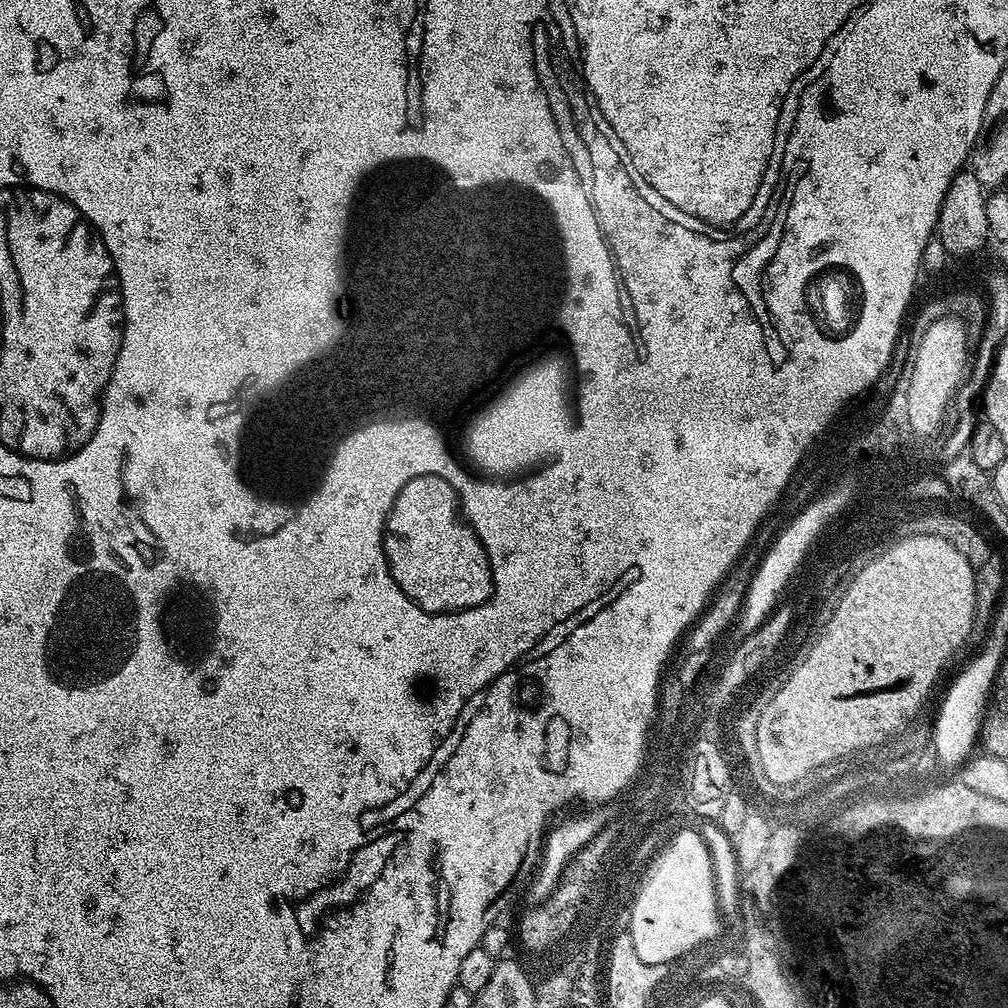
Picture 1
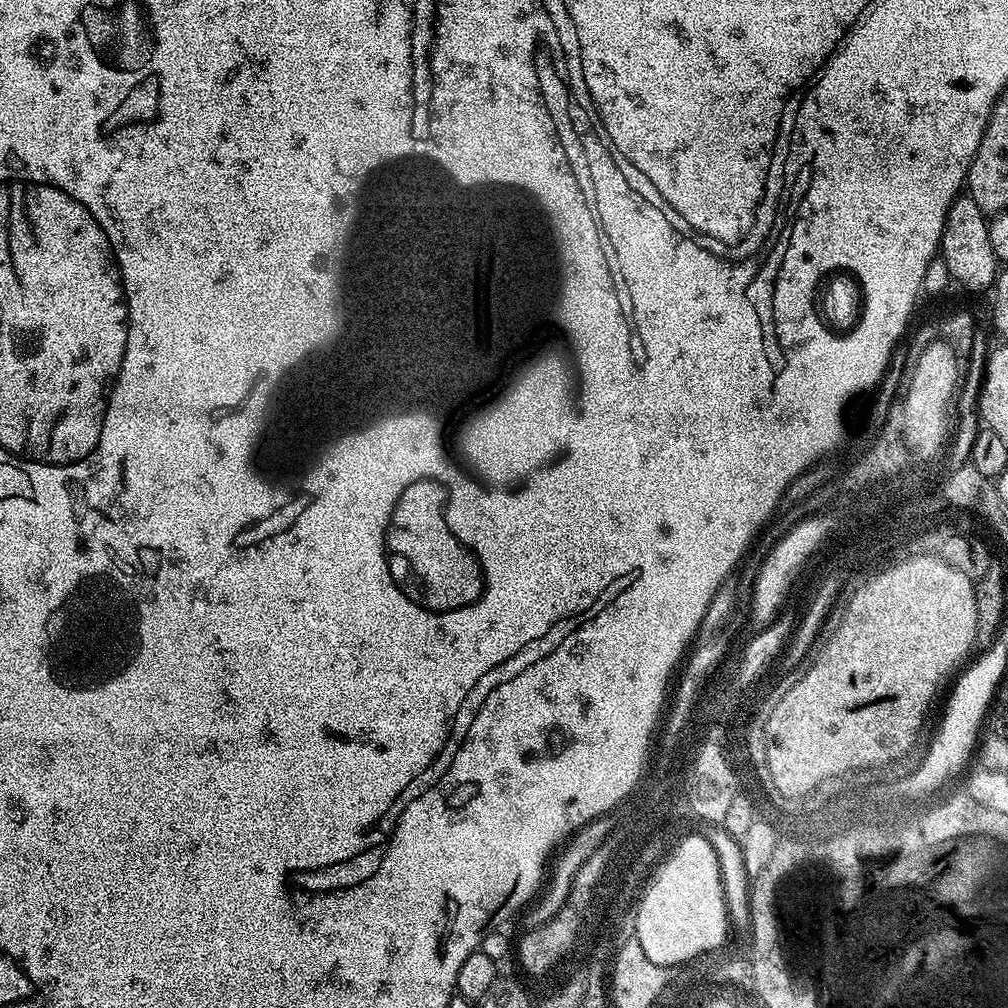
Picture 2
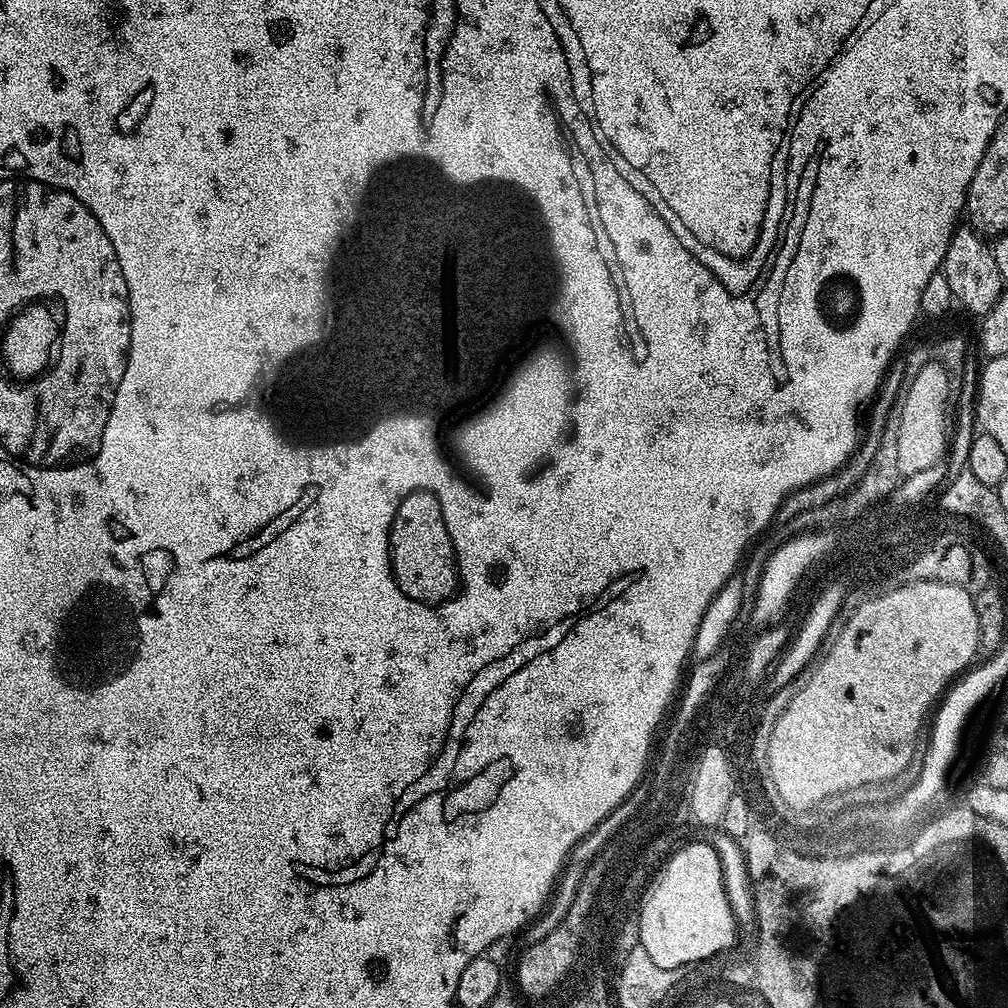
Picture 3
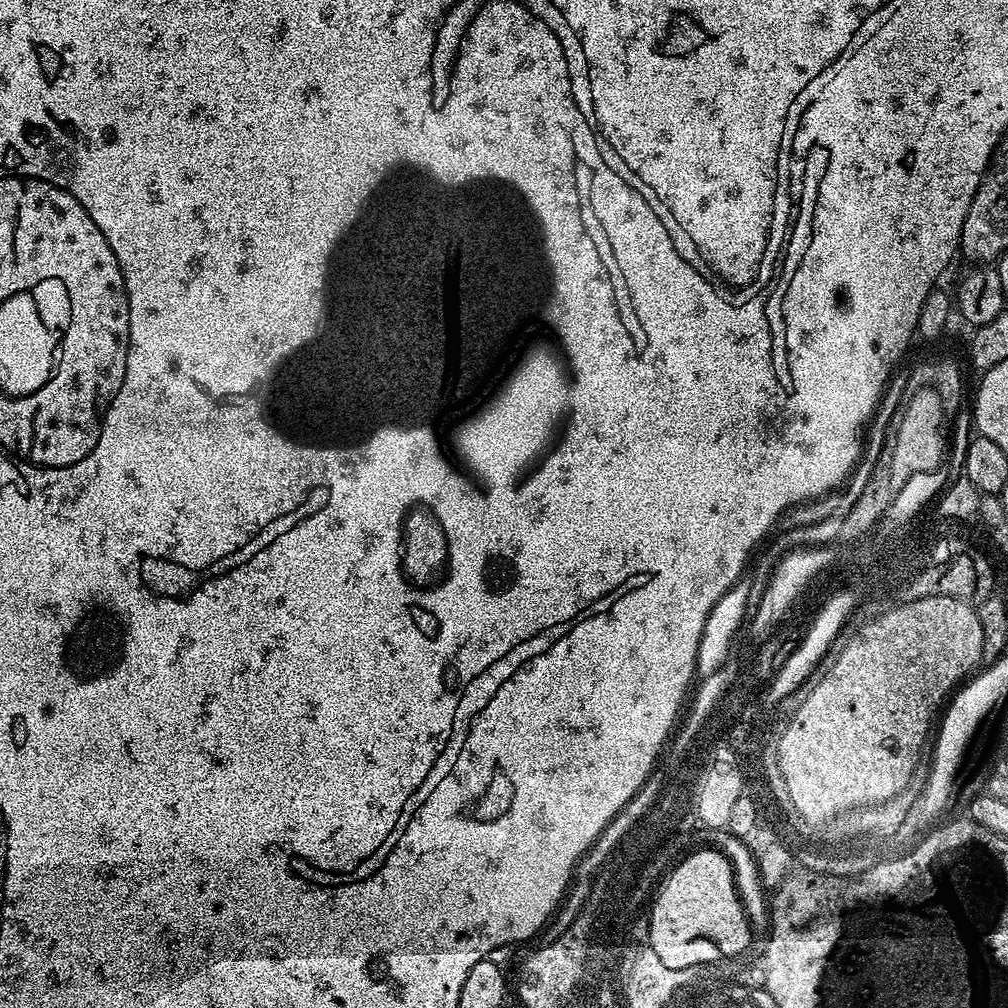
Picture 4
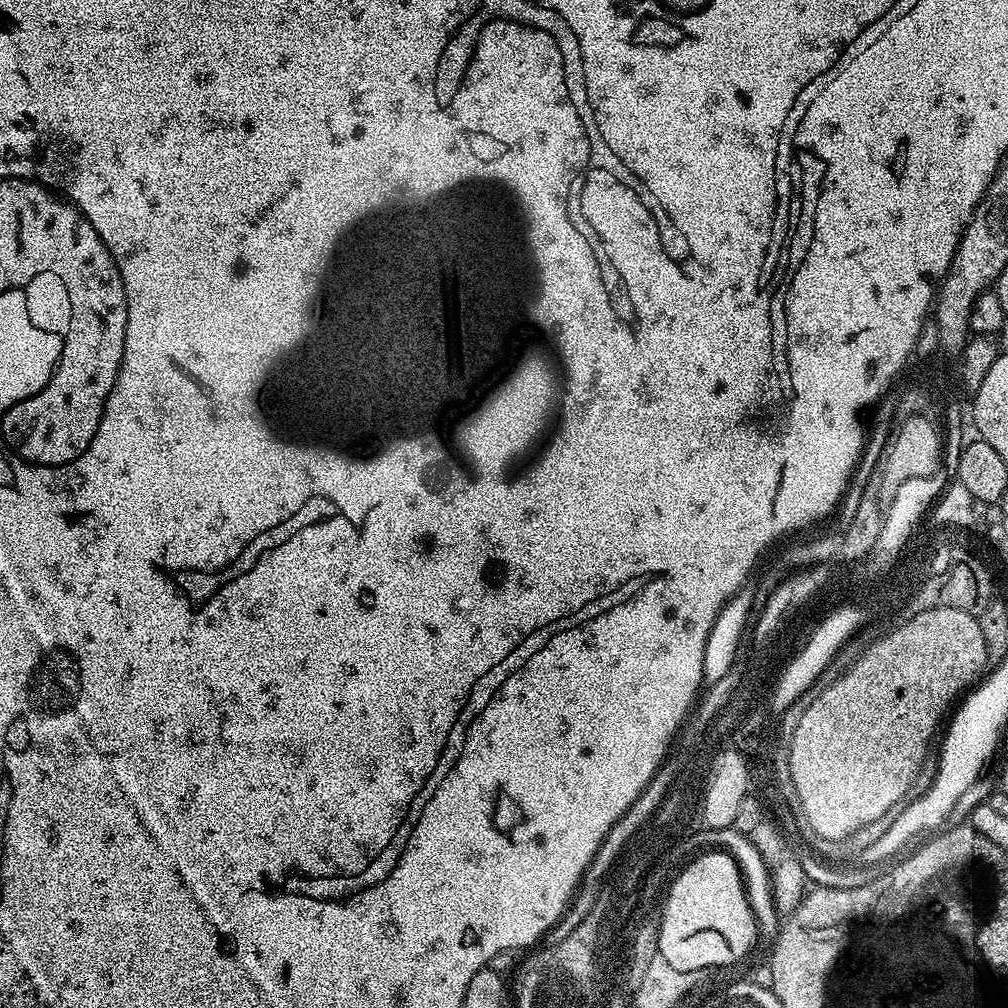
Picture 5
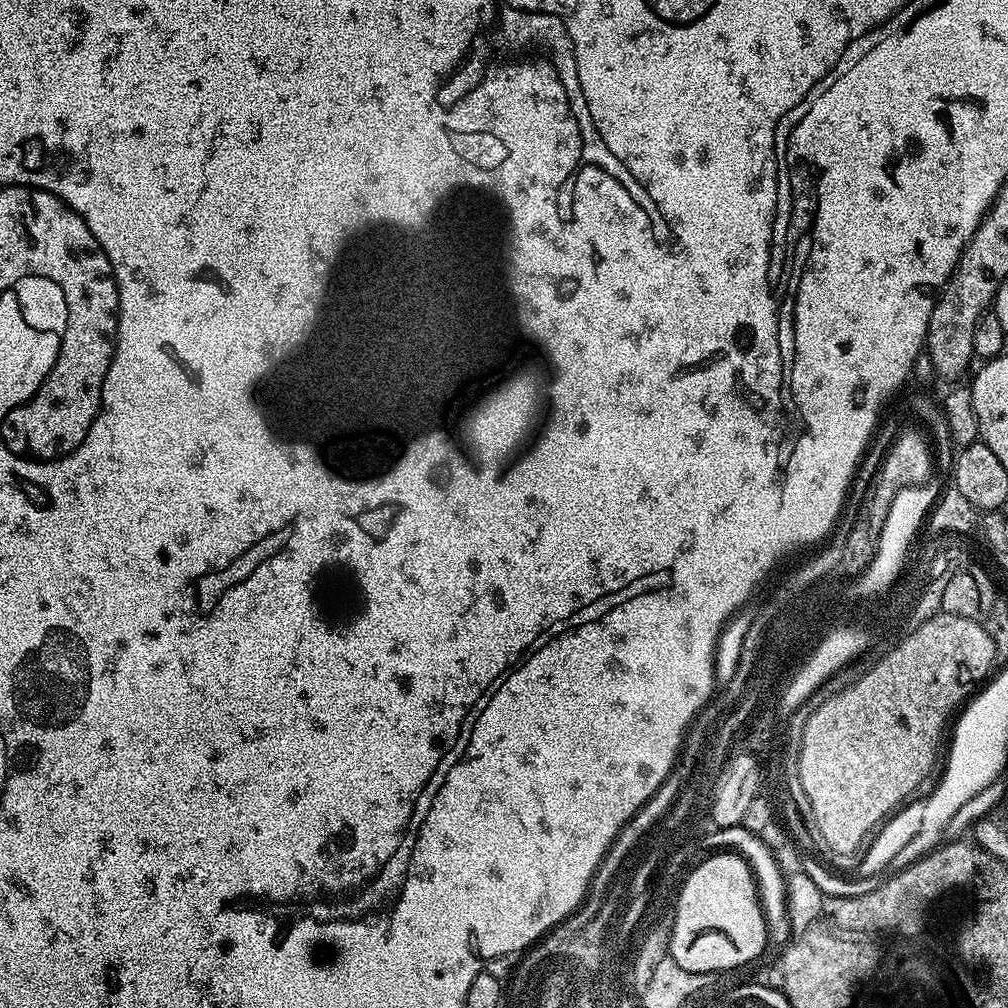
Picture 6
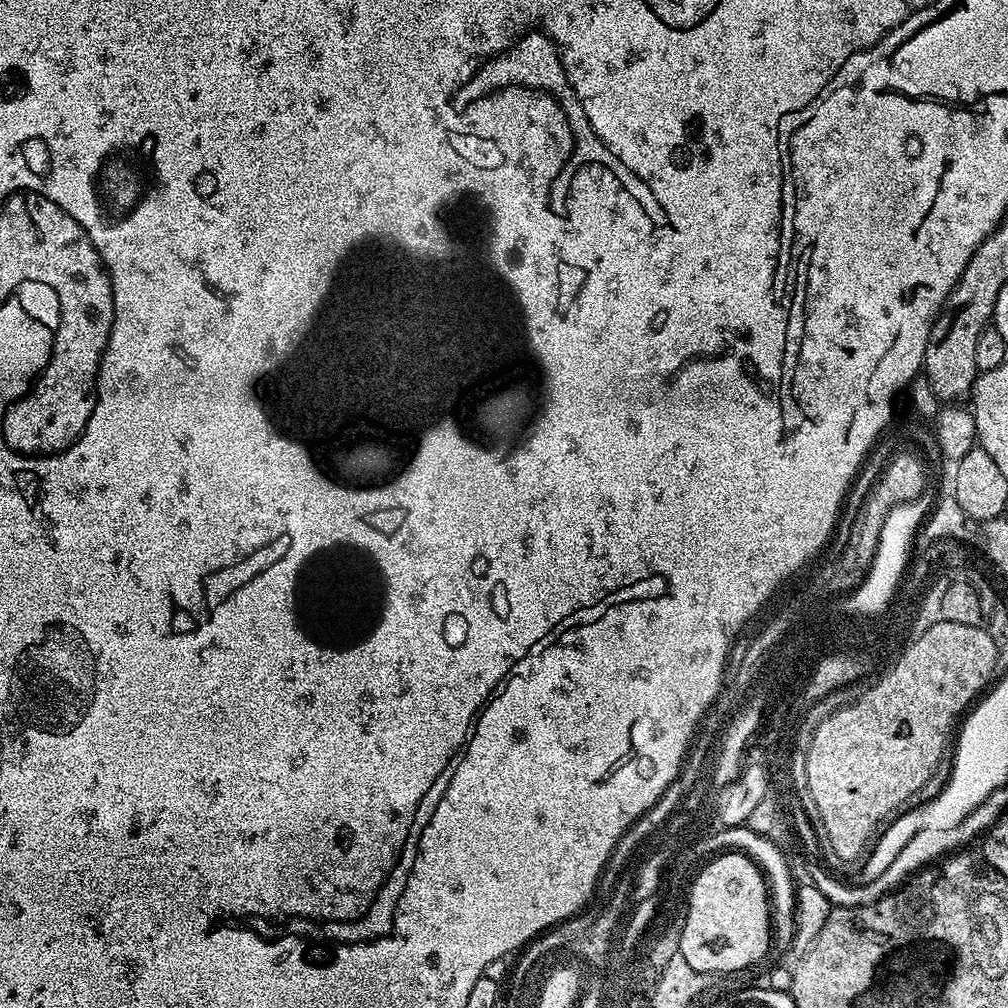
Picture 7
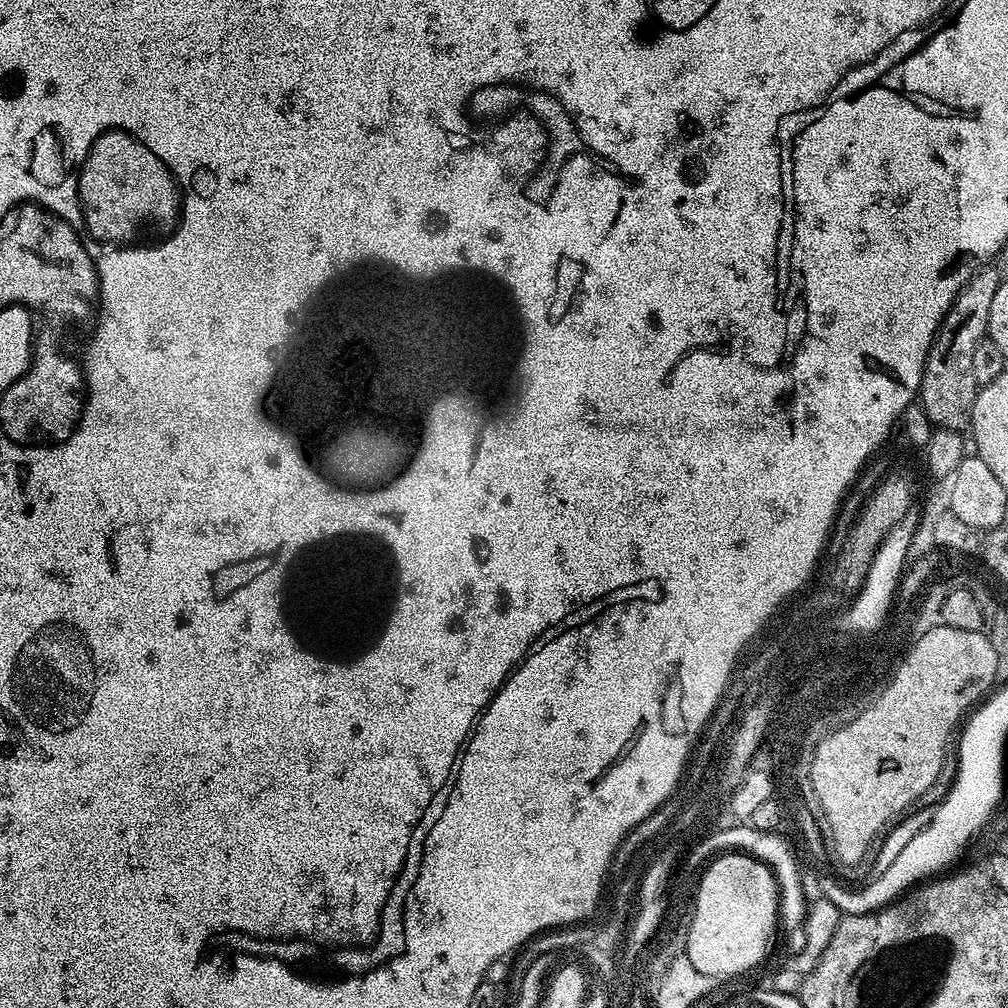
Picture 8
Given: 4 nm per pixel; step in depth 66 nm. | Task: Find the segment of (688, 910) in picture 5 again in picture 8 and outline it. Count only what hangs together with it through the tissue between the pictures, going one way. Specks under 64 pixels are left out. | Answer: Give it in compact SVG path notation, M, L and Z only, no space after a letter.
M720 854L705 867L704 875L694 897L692 922L688 926L688 952L695 960L696 971L702 974L722 975L747 968L753 961L762 964L764 955L772 944L772 935L778 932L778 913L780 911L780 892L776 880L767 864L747 854Z

